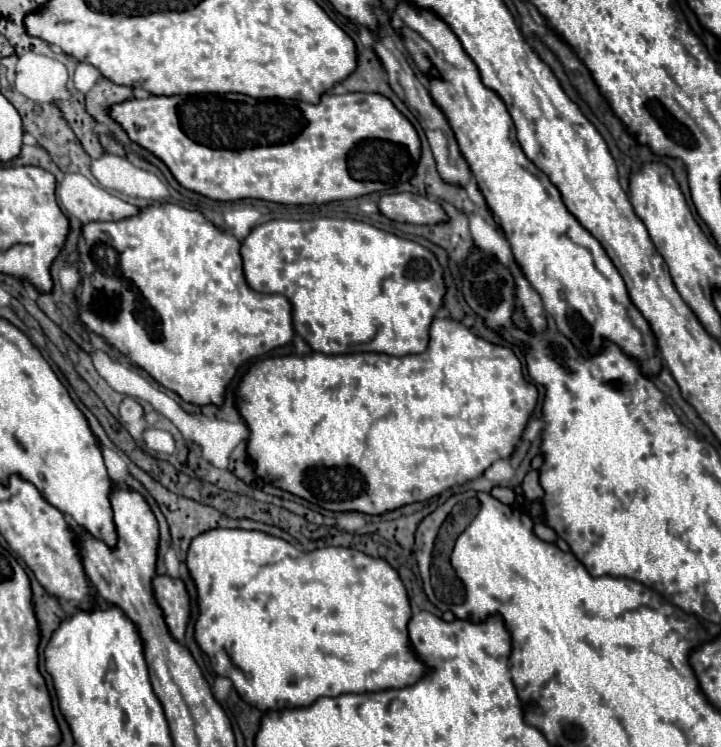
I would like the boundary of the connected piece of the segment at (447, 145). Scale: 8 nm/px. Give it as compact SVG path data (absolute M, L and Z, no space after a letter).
M380 27L378 35L376 35L376 55L380 57L380 61L382 61L382 65L384 65L386 73L388 73L390 87L406 103L406 107L412 111L412 115L418 119L420 127L424 129L424 133L428 137L428 143L432 147L436 165L438 165L438 173L442 175L442 179L446 183L456 183L456 185L466 187L466 183L470 179L470 167L468 167L466 159L460 155L460 149L458 149L456 137L454 137L454 133L452 133L452 129L448 125L448 119L444 117L442 109L432 101L432 97L428 93L428 87L426 87L426 81L422 79L422 75L416 71L416 67L408 59L402 39L390 27Z

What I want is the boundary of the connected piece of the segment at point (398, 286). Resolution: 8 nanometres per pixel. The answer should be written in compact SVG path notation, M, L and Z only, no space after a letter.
M326 217L312 221L276 219L252 229L252 233L242 241L240 255L244 261L246 283L258 293L284 295L292 303L292 323L296 333L314 351L346 353L344 349L350 345L364 343L364 351L402 357L422 353L426 349L428 327L434 313L440 309L444 295L442 267L426 247L376 229L368 223L347 218Z

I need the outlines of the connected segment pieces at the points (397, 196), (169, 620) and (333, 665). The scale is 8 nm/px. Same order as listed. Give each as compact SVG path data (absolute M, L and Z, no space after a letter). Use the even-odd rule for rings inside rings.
M388 193L378 201L378 209L392 221L400 223L416 223L416 225L432 225L446 219L444 209L424 195L414 193Z
M156 575L152 579L152 589L158 607L164 611L164 621L170 635L178 643L182 643L188 615L190 615L190 603L188 603L188 593L184 583L168 575Z
M212 529L200 533L196 539L192 539L186 565L190 571L190 577L198 591L198 619L194 625L194 639L200 645L200 649L210 657L212 669L220 677L228 677L234 683L234 689L238 695L250 703L252 707L258 707L260 711L268 709L284 709L284 707L306 707L312 705L320 697L336 697L342 693L368 693L368 691L384 691L384 689L400 689L406 685L416 683L426 667L416 659L416 655L410 649L408 643L408 619L410 619L410 603L404 589L404 583L400 581L398 573L384 561L368 557L356 549L344 549L344 547L324 547L316 549L312 553L296 549L292 543L268 535L264 531L248 531L248 529Z

